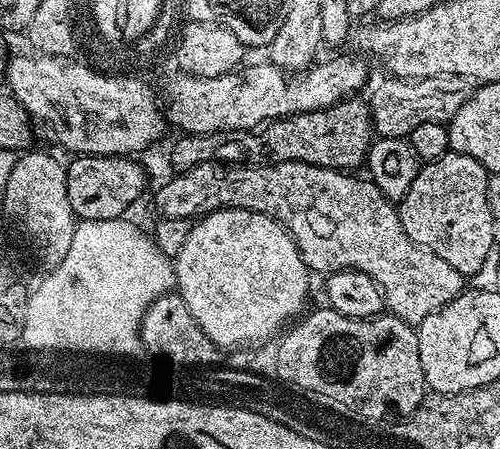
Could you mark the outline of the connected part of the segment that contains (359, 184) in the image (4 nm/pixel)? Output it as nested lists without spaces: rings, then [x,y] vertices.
[[[210,159],[182,173],[174,172],[170,181],[158,187],[153,205],[162,218],[184,221],[220,209],[266,213],[291,234],[303,263],[314,274],[358,269],[363,275],[371,275],[383,291],[386,310],[414,327],[465,292],[466,274],[455,271],[435,251],[415,243],[403,231],[398,206],[388,201],[372,181],[298,161],[249,164],[253,165],[224,165]]]

